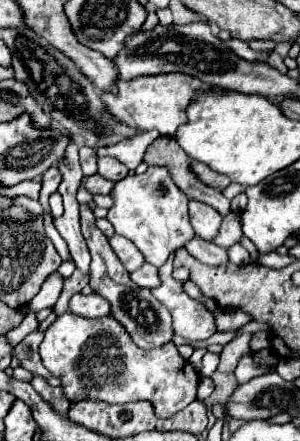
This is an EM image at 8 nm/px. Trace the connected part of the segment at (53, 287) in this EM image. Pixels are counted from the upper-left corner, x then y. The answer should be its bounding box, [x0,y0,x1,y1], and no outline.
[29,271,63,311]

